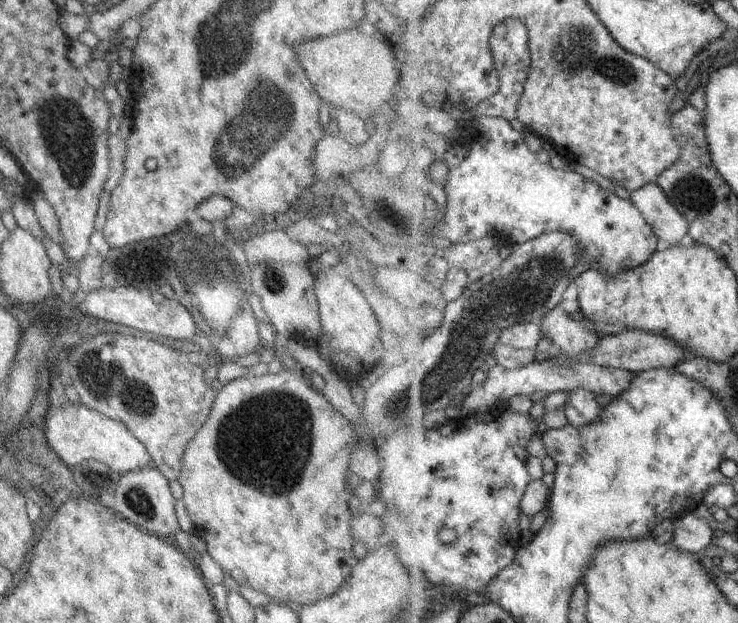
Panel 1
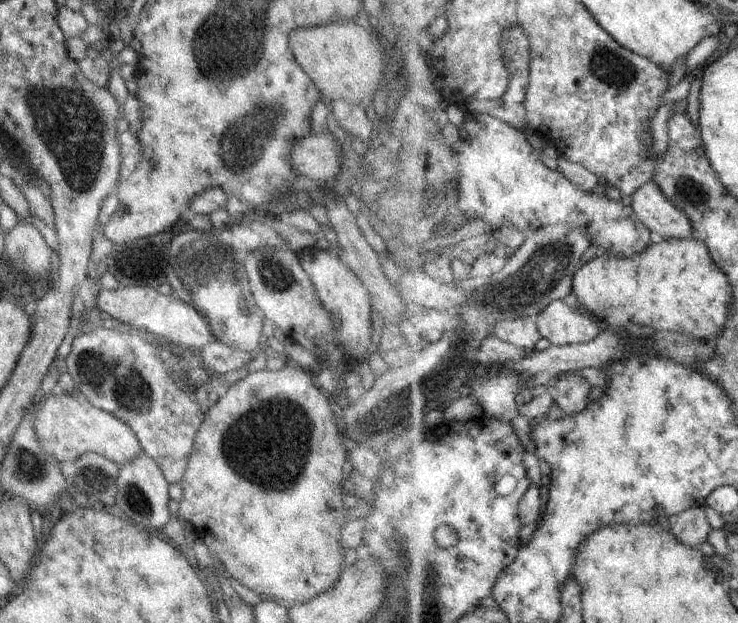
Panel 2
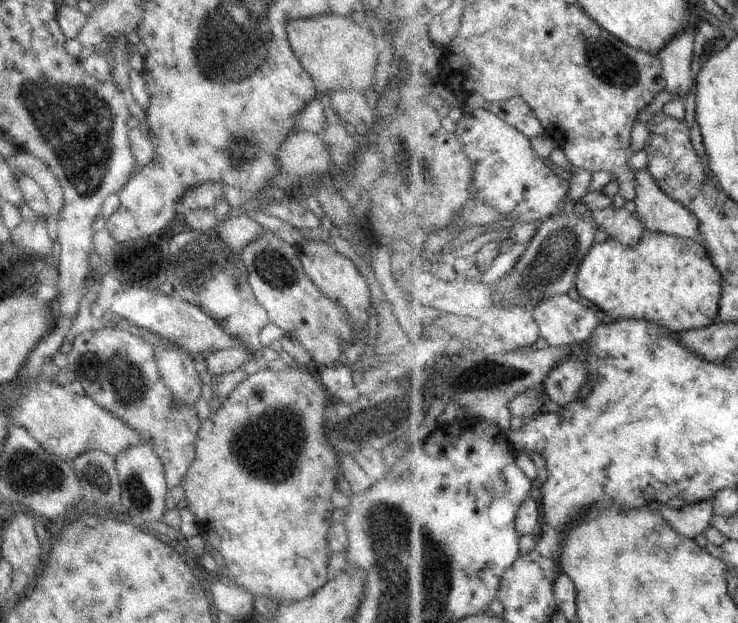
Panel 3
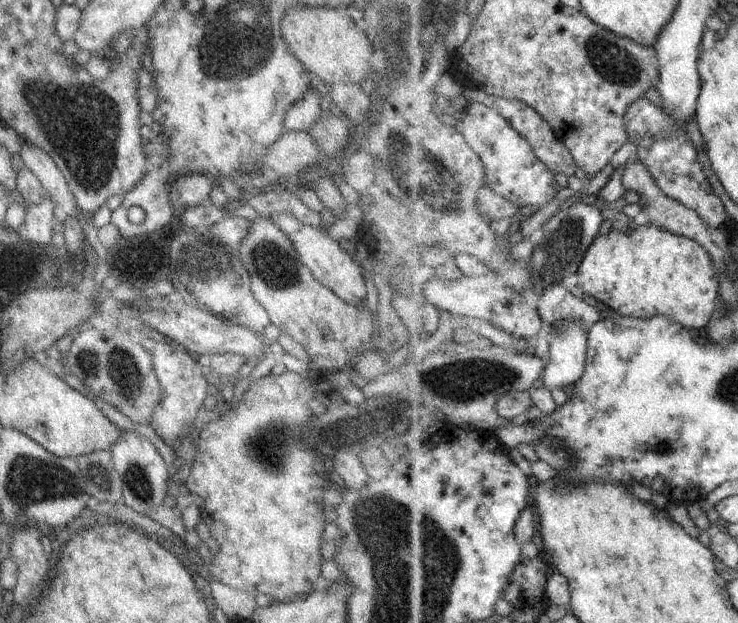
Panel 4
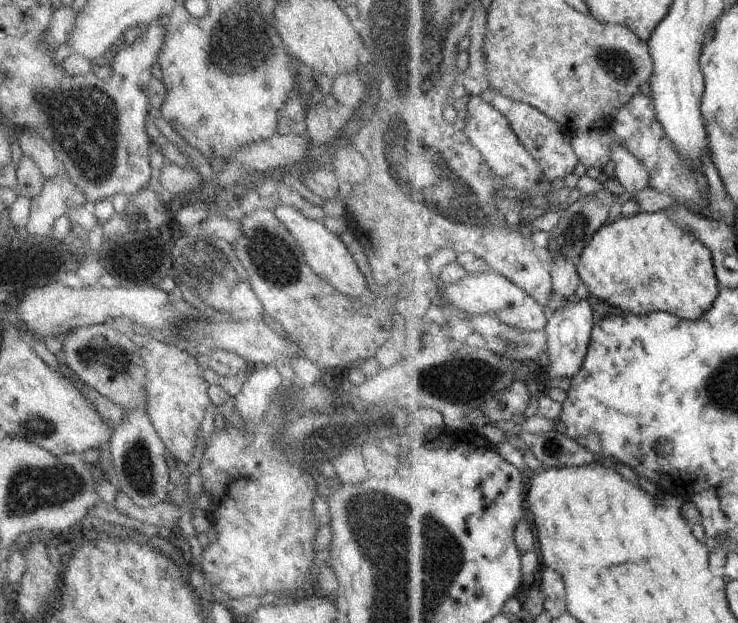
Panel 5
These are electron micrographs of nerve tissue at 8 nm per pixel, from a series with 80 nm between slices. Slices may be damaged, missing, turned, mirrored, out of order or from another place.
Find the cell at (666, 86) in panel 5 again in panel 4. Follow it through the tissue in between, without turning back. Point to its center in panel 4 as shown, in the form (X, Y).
(681, 86)

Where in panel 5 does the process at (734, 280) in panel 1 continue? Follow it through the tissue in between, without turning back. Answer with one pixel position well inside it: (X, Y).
(647, 265)

